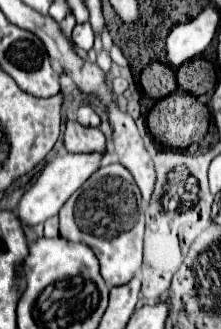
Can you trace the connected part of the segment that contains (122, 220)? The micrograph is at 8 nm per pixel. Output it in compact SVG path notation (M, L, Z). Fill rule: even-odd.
M122 164L100 166L62 206L60 236L94 250L102 266L102 278L110 288L130 282L142 266L144 238L144 210L132 174Z

